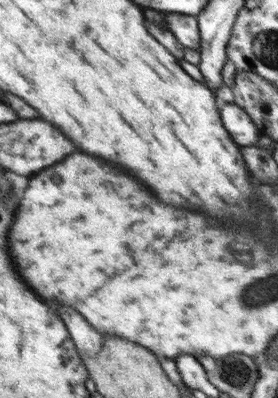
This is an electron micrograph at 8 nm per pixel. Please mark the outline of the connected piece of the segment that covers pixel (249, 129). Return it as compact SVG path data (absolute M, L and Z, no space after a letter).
M221 103L220 113L224 120L225 128L231 133L236 143L240 146L256 146L261 135L256 121L249 113L237 103Z

